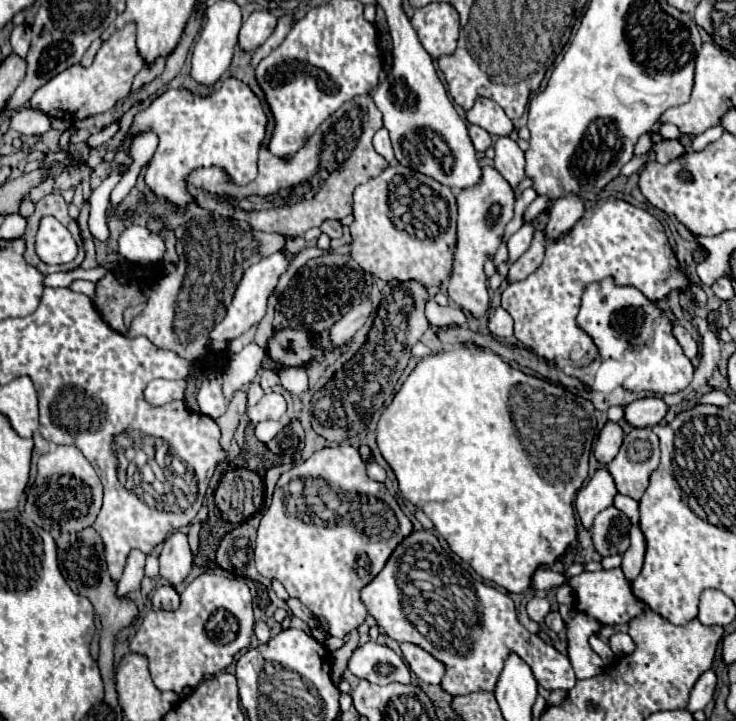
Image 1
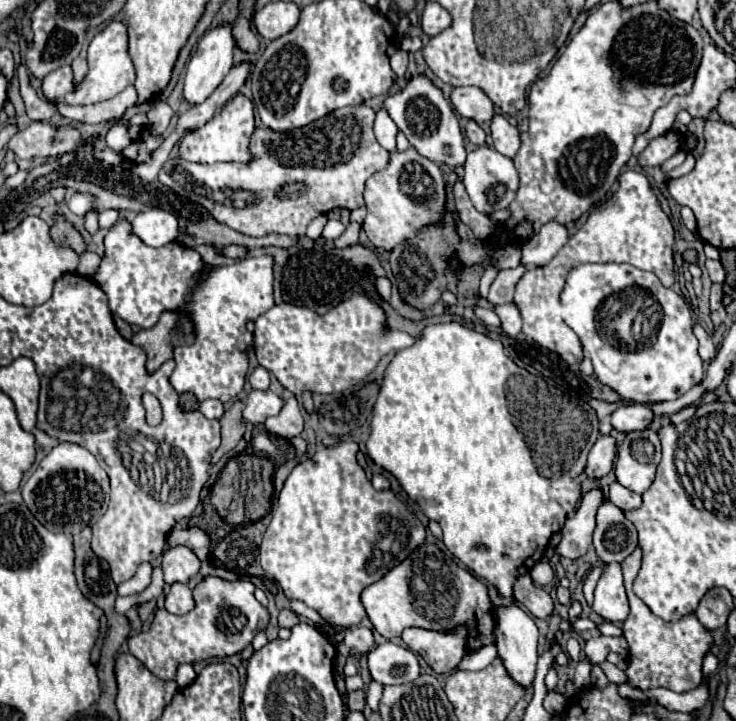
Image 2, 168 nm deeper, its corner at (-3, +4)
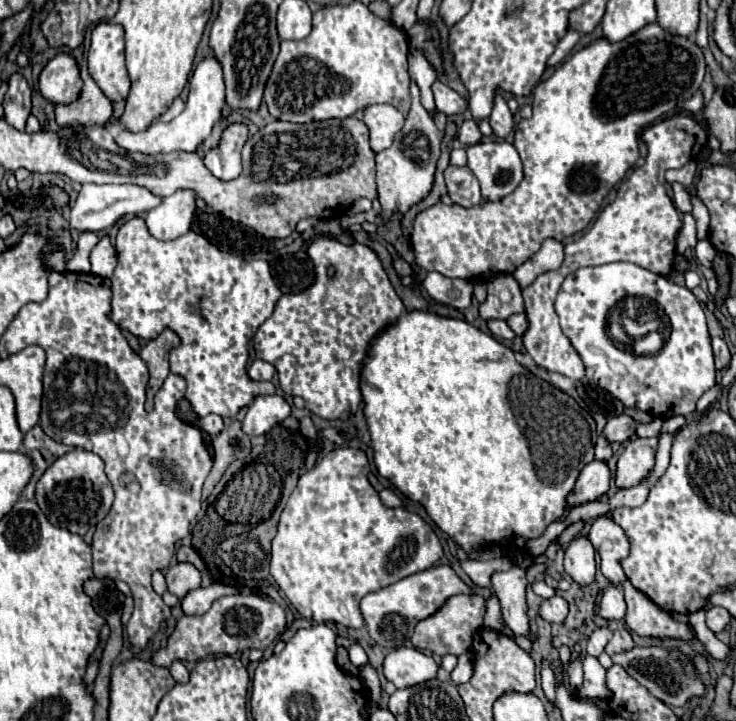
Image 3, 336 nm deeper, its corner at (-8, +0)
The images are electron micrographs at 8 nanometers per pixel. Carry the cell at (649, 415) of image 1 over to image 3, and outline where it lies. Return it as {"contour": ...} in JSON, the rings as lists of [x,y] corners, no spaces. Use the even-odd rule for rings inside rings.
{"contour":[[[626,414],[608,418],[604,426],[604,436],[608,442],[626,442],[628,438],[634,438],[634,432],[636,432],[636,422]]]}

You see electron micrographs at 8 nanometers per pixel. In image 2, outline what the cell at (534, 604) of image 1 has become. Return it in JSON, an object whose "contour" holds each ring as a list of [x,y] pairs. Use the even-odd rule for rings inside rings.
{"contour":[[[525,574],[525,576],[519,576],[519,580],[515,582],[515,598],[525,604],[525,608],[537,616],[537,618],[549,618],[553,614],[553,608],[555,608],[555,602],[553,598],[539,586],[533,584],[531,576]]]}

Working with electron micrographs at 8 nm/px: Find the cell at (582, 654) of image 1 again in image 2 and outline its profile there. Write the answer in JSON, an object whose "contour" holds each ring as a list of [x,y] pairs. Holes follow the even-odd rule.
{"contour":[[[607,636],[591,638],[585,644],[585,656],[589,658],[591,664],[603,664],[611,646],[613,646],[613,638],[607,638]]]}

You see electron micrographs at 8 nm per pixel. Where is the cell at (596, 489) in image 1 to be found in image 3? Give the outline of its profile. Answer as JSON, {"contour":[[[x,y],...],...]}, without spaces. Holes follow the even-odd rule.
{"contour":[[[576,538],[570,542],[564,554],[564,570],[572,576],[574,582],[580,586],[594,584],[596,574],[596,552],[588,538]]]}

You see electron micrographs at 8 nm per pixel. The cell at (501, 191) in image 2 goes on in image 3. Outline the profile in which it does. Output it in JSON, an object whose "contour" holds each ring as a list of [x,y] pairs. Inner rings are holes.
{"contour":[[[478,142],[468,146],[468,168],[480,182],[482,198],[500,200],[522,180],[522,162],[510,142]]]}

